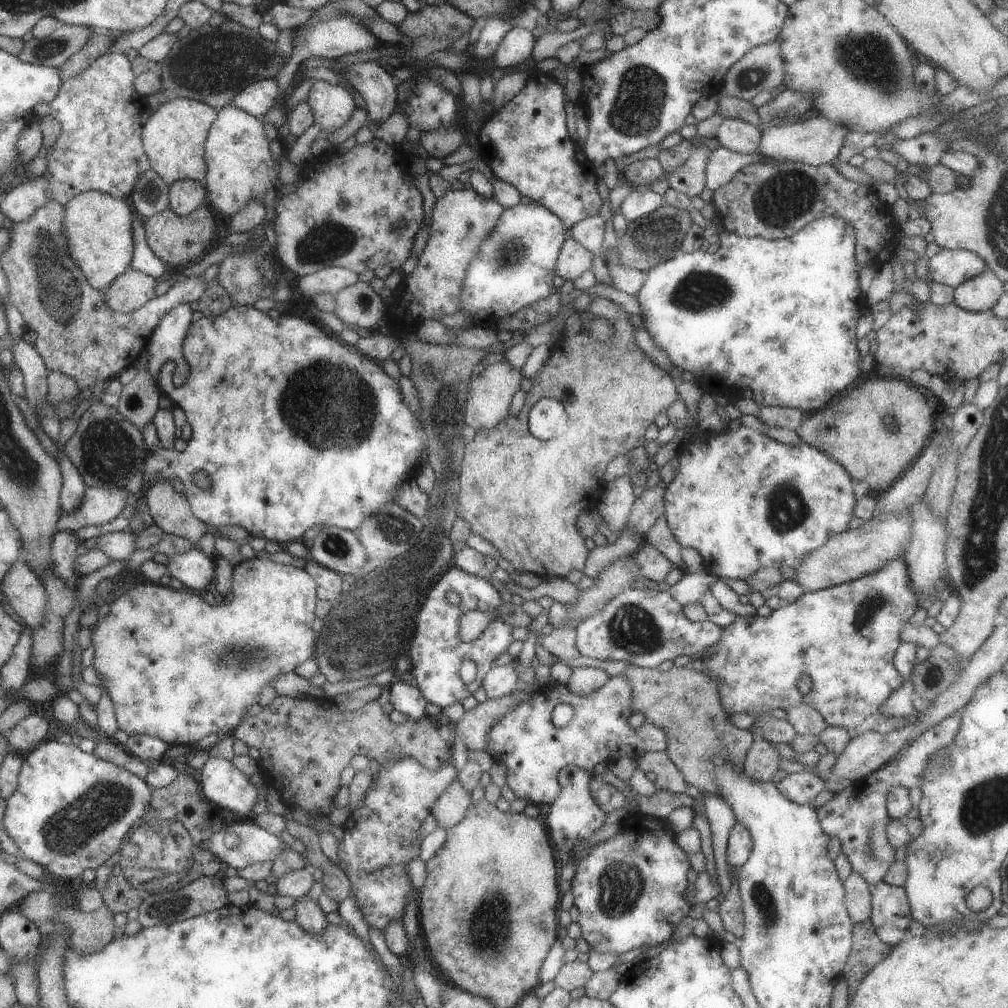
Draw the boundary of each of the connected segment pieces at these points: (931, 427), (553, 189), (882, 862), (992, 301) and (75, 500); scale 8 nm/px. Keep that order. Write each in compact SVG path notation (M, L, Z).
M882 374L882 376L871 376L870 380L862 381L856 388L850 388L836 400L808 414L796 428L796 436L802 443L818 449L818 452L824 452L832 460L842 464L852 480L858 482L866 480L871 493L879 495L900 478L935 436L937 424L932 419L928 400L920 389L901 378Z
M536 69L526 85L501 110L494 111L480 128L477 151L494 176L514 186L522 197L534 200L552 212L570 230L587 217L598 215L603 205L597 186L596 164L584 153L576 139L570 137L566 126L566 98L563 87L550 73Z
M956 710L943 722L930 728L918 737L906 752L889 766L877 769L870 775L859 779L851 786L834 794L832 800L822 800L817 806L818 819L822 829L831 838L838 836L842 852L847 855L851 870L862 876L871 886L881 882L895 860L895 849L886 839L885 827L890 819L887 812L886 796L890 788L901 785L909 790L921 787L925 766L939 750L946 750L955 740L960 729L963 710Z
M986 268L982 274L954 289L953 303L970 312L991 309L1002 296L1003 286L1003 281L990 268Z
M57 446L57 448L60 454L56 457L56 460L59 462L62 474L61 511L62 513L73 513L75 507L79 506L81 499L84 497L87 487L74 464L65 456L63 447Z

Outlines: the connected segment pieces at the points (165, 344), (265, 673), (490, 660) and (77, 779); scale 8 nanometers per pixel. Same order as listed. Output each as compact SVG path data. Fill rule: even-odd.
M183 303L172 308L160 320L147 342L144 350L147 353L147 368L154 380L168 360L180 358L180 344L184 343L184 338L197 317L190 305Z
M255 557L255 558L252 558L252 559L251 559L251 560L247 560L247 559L246 559L246 560L244 560L244 561L242 561L242 562L241 562L241 563L238 563L238 564L237 564L237 565L235 565L235 567L234 567L234 576L232 576L232 589L231 589L231 591L230 591L230 596L229 596L229 598L227 598L227 599L221 599L221 600L226 600L226 602L224 602L224 604L222 604L222 606L220 606L220 604L218 604L218 603L217 603L217 604L216 604L216 606L210 606L210 604L207 604L207 603L206 603L206 602L205 602L205 601L204 601L204 600L203 600L203 594L200 594L200 593L198 593L198 592L194 592L194 591L191 591L191 590L190 590L190 589L187 589L187 590L186 590L186 591L184 591L184 590L173 590L173 589L172 589L172 588L169 588L169 587L168 587L168 586L162 586L162 585L160 585L160 584L159 584L159 583L150 583L150 584L146 584L146 585L142 585L142 584L140 584L140 585L138 585L138 586L137 586L137 587L135 587L135 588L134 588L134 589L133 589L133 590L130 590L130 591L129 591L129 592L127 592L127 593L126 593L126 594L124 594L124 595L123 595L123 596L120 596L120 598L118 598L118 599L117 599L117 600L114 600L114 601L113 601L113 602L112 602L112 603L111 603L111 604L108 604L108 606L107 606L107 607L106 607L106 608L105 608L105 609L104 609L104 610L103 610L103 611L102 611L102 612L101 612L101 615L100 615L100 617L99 617L99 619L98 619L98 622L97 622L97 624L96 624L96 629L95 629L95 630L94 630L94 632L93 632L93 634L92 634L92 643L91 643L91 644L92 644L92 645L94 645L94 653L95 653L95 654L94 654L94 662L93 662L93 663L92 663L92 666L93 666L93 667L94 667L94 669L95 669L95 670L96 670L96 672L97 672L97 674L98 674L98 676L100 676L100 678L102 678L102 682L103 682L103 684L104 684L104 685L105 685L105 686L106 686L106 690L107 690L107 691L108 691L108 692L109 692L109 694L108 694L108 697L109 697L109 698L111 698L111 699L112 699L112 702L113 702L113 704L114 704L114 712L115 712L115 716L116 716L116 720L117 720L117 723L118 723L118 726L119 726L119 729L120 729L120 730L122 730L122 731L123 731L123 732L126 732L126 734L128 734L128 735L130 735L130 734L141 734L141 735L148 735L148 736L151 736L151 737L156 737L156 738L157 738L157 739L160 739L160 740L163 740L163 741L164 741L164 742L165 742L165 743L166 743L166 744L167 744L167 745L169 745L169 744L185 744L185 745L189 745L189 746L192 746L192 745L193 745L193 744L196 744L196 742L198 742L198 740L203 740L203 739L206 739L206 738L207 738L207 737L206 737L206 736L208 736L208 735L209 735L209 734L218 734L218 736L219 736L219 737L220 737L220 738L224 738L224 737L225 737L225 736L228 736L228 735L230 735L230 734L232 734L232 733L233 733L233 731L234 731L234 730L235 730L235 729L236 729L236 728L237 728L237 727L238 727L238 726L239 726L239 723L240 723L240 722L241 722L241 721L242 721L242 720L243 720L243 719L244 719L244 718L245 718L245 717L246 717L246 716L247 716L247 715L248 715L248 713L247 713L247 711L248 711L248 709L249 709L249 707L251 707L251 706L253 706L253 705L254 705L254 704L257 704L257 703L258 703L258 702L259 702L259 697L260 697L260 695L261 695L261 693L262 693L262 689L263 689L263 688L266 688L266 686L267 686L267 687L268 687L268 686L270 686L270 687L272 687L272 686L273 686L273 684L274 684L274 682L275 682L275 681L276 681L276 680L277 680L277 679L278 679L278 678L279 678L279 676L282 676L282 675L286 675L286 674L290 674L290 672L295 672L295 669L296 669L296 668L298 668L298 666L299 666L299 665L302 665L302 664L303 664L303 663L304 663L304 662L306 662L306 660L309 660L309 659L310 659L310 658L311 658L311 657L313 657L313 656L314 656L314 654L315 654L315 645L316 645L316 640L317 640L317 634L316 634L316 633L315 633L315 632L314 632L314 630L313 630L313 623L314 623L314 620L315 620L315 617L316 617L316 616L315 616L315 609L316 609L316 606L317 606L317 600L318 600L318 599L317 599L317 585L316 585L316 582L315 582L315 581L314 581L314 580L313 580L313 579L312 579L312 578L311 578L311 577L310 577L310 576L309 576L309 575L308 575L308 574L307 574L307 573L306 573L306 572L305 572L305 570L299 570L299 569L298 569L298 568L295 568L295 567L294 567L294 566L293 566L293 565L290 565L290 566L289 566L289 565L282 565L282 564L277 564L277 563L276 563L276 562L272 562L272 560L270 560L270 559L269 559L269 560L268 560L268 559L266 559L266 558L258 558L258 557Z
M456 566L444 572L427 593L426 601L417 617L416 634L410 644L410 673L428 703L444 709L473 696L481 688L483 677L495 666L495 660L508 652L514 642L513 627L501 619L494 620L474 641L464 643L458 635L458 622L462 614L476 610L497 611L502 601L499 593L486 580L486 574L472 575ZM467 659L471 659L477 667L476 677L470 683L463 682L459 674L462 662Z
M44 740L23 760L18 772L18 788L6 800L2 827L28 860L39 864L47 873L75 879L84 870L96 869L114 853L119 853L148 812L152 791L144 779L125 767L112 764L92 753L85 753L79 746Z

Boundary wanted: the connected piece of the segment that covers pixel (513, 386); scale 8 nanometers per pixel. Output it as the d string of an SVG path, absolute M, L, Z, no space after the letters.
M506 360L484 367L467 385L467 398L463 410L463 422L478 431L498 427L509 415L514 394L518 392L522 374Z

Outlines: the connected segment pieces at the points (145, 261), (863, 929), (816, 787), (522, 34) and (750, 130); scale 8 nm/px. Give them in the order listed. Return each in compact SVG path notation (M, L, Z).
M132 212L132 234L134 235L134 254L131 260L131 266L133 270L148 274L153 278L160 278L165 273L171 273L172 275L176 275L176 273L172 272L171 269L168 268L161 260L158 260L154 253L150 250L150 247L146 244L145 239L145 228L144 228L144 220L138 217L134 212Z
M866 920L853 927L853 948L843 969L842 978L848 984L849 996L854 995L861 979L888 955L892 946L882 943L874 926Z
M806 772L788 773L775 786L788 801L800 805L809 805L814 799L818 800L820 792L825 790L821 777Z
M513 25L499 43L492 60L498 68L503 67L505 70L521 64L532 55L535 42L532 32Z
M726 118L717 129L719 144L736 153L755 153L761 140L761 131L741 119Z

